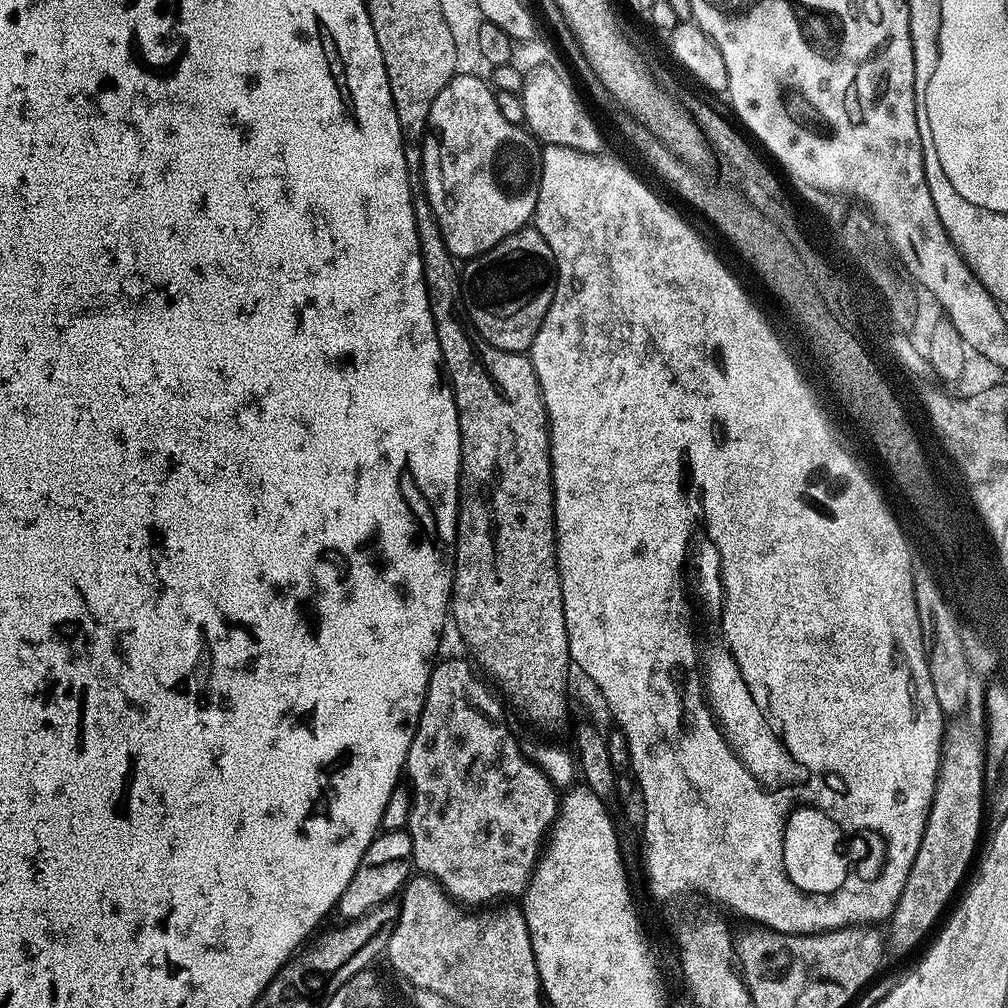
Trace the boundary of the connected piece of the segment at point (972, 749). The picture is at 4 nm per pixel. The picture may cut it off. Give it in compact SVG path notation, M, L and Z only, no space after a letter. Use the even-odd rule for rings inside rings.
M973 691L962 711L953 719L956 721L953 724L951 721L944 729L940 773L936 776L936 789L928 811L926 830L922 834L922 842L918 846L914 866L906 878L900 901L890 917L890 925L904 944L918 943L932 927L937 927L936 919L945 915L944 907L948 903L953 903L952 895L963 882L972 864L976 843L980 840L980 827L986 819L984 756L988 723L985 720L984 695L983 691Z

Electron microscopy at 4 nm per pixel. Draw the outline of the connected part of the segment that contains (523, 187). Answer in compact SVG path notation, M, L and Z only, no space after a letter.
M457 74L434 98L422 141L422 192L434 210L446 246L457 257L482 255L535 217L540 186L532 144L533 137L521 125L502 118L488 80Z

